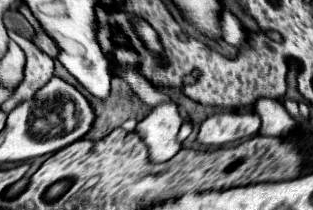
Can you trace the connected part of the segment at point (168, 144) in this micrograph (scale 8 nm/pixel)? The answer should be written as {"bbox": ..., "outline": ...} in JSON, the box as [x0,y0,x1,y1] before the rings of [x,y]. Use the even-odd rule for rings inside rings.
{"bbox":[136,103,184,162],"outline":[[[160,103],[151,110],[147,118],[137,124],[136,131],[148,148],[151,162],[168,161],[178,153],[180,143],[176,135],[182,123],[184,117],[180,115],[176,103]]]}

